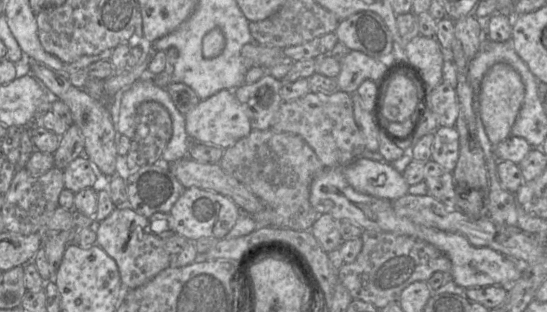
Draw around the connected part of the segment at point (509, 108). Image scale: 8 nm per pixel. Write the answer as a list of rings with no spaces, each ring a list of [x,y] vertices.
[[[506,63],[493,65],[484,75],[479,94],[479,113],[486,134],[495,146],[511,136],[511,129],[521,109],[525,87],[517,71]]]

